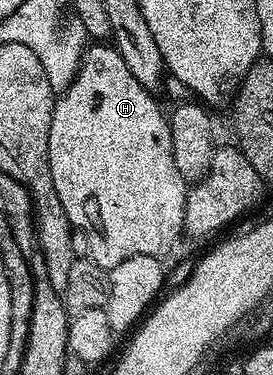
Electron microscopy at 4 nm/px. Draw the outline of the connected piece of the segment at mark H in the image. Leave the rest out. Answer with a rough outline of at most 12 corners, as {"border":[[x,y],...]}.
{"border":[[113,43],[55,99],[48,166],[89,259],[161,257],[186,179]]}

